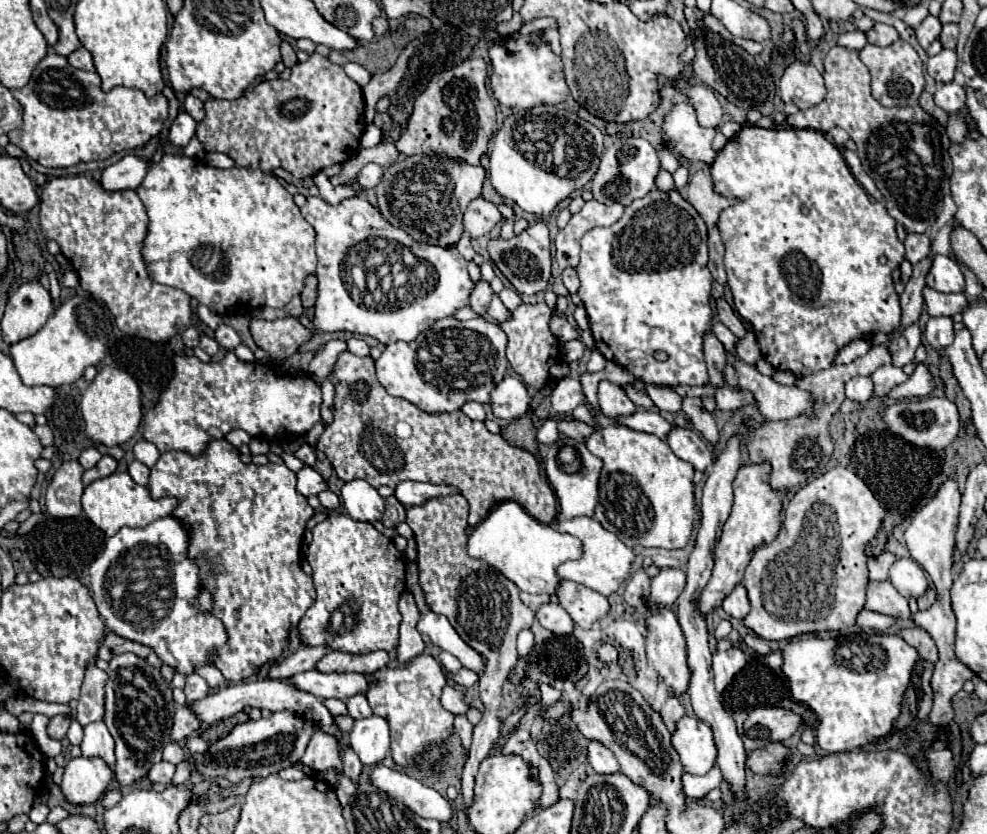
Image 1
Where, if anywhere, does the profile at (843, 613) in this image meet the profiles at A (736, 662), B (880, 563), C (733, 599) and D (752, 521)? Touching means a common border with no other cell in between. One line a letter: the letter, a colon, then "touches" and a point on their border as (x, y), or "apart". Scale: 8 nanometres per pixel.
A: apart
B: touches (867, 568)
C: touches (748, 600)
D: touches (762, 545)

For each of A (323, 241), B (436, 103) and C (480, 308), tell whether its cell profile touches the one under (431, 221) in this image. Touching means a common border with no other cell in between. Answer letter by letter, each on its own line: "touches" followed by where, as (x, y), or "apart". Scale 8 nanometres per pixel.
A: touches (408, 233)
B: touches (441, 154)
C: apart

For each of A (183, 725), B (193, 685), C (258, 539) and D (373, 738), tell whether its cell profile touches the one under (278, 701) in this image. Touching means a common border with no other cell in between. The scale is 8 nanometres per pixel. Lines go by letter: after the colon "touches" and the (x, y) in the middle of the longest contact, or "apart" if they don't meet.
A: touches (196, 713)
B: touches (198, 700)
C: touches (240, 682)
D: touches (354, 751)

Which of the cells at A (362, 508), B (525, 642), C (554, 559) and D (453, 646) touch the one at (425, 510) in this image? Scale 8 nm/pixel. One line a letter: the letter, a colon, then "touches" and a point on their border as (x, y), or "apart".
A: apart
B: touches (516, 639)
C: touches (488, 564)
D: touches (461, 638)

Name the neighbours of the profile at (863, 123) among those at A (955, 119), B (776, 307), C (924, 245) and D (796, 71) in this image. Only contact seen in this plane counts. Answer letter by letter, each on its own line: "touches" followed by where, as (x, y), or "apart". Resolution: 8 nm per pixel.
A: touches (947, 134)
B: touches (805, 128)
C: touches (916, 232)
D: touches (822, 99)

